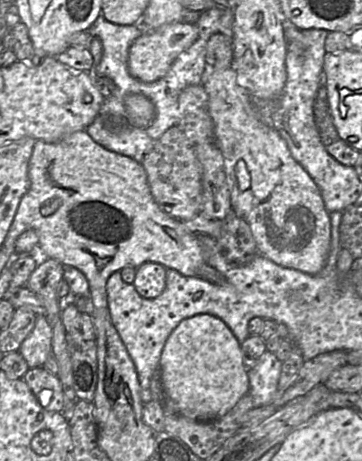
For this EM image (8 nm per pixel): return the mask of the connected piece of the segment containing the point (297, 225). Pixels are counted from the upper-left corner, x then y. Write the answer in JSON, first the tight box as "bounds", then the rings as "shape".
{"bounds":[201,65,331,274],"shape":[[[206,65],[201,84],[208,95],[208,111],[213,121],[214,139],[224,158],[231,209],[250,226],[258,253],[275,263],[316,274],[324,267],[331,243],[331,222],[321,191],[308,172],[292,157],[284,138],[271,126],[275,101],[255,101],[240,85],[230,67],[217,70]]]}

